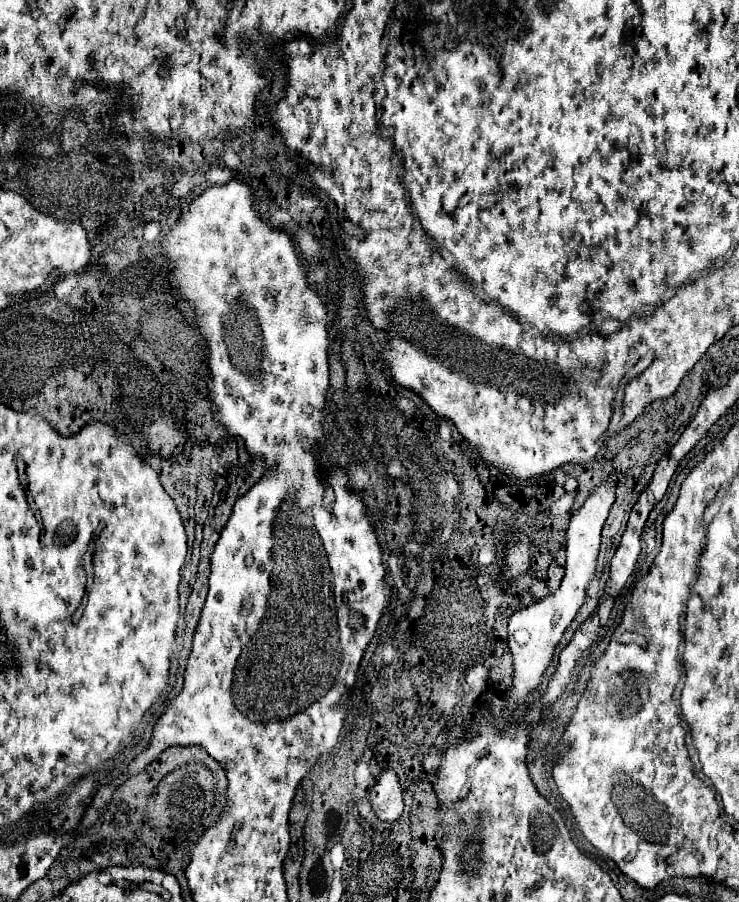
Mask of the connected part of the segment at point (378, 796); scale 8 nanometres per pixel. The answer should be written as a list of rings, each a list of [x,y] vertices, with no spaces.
[[[383,770],[375,786],[369,790],[369,802],[379,820],[395,822],[403,814],[401,784],[393,770]]]

